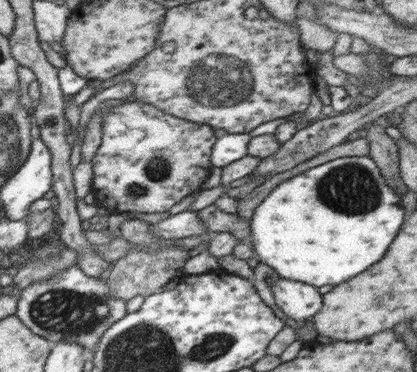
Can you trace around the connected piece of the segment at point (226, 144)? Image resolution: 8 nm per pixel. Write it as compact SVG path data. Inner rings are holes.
M226 133L215 141L211 154L212 167L224 168L247 155L249 133Z

